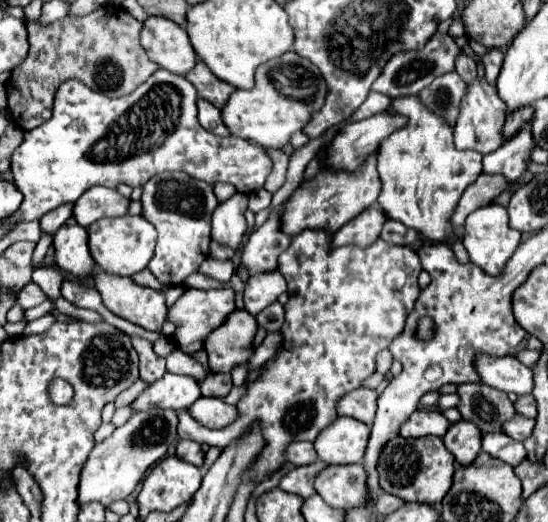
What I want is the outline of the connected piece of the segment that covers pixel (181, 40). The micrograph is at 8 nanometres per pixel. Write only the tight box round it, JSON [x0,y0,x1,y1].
[141,16,197,74]

